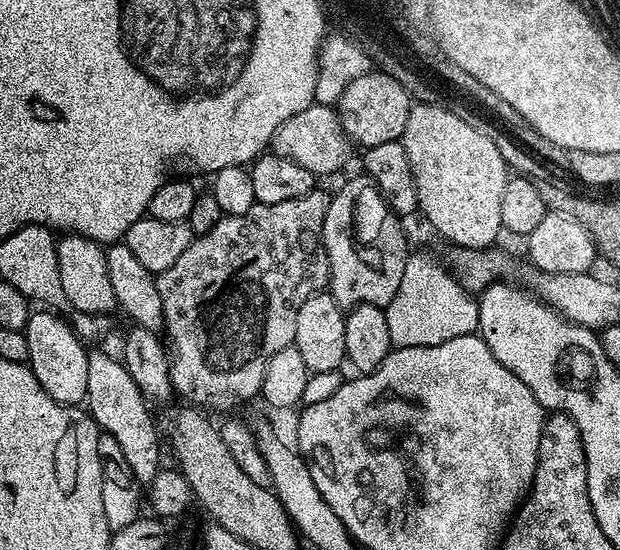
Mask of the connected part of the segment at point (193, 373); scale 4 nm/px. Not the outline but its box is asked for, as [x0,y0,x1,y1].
[156,190,332,409]

